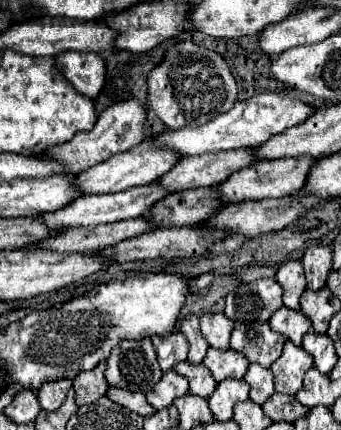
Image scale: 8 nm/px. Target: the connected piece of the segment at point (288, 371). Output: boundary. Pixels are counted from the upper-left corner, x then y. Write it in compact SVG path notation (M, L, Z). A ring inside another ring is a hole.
M290 340L284 344L282 356L272 364L276 392L296 394L302 388L304 372L310 370L314 358L300 346L294 346Z

